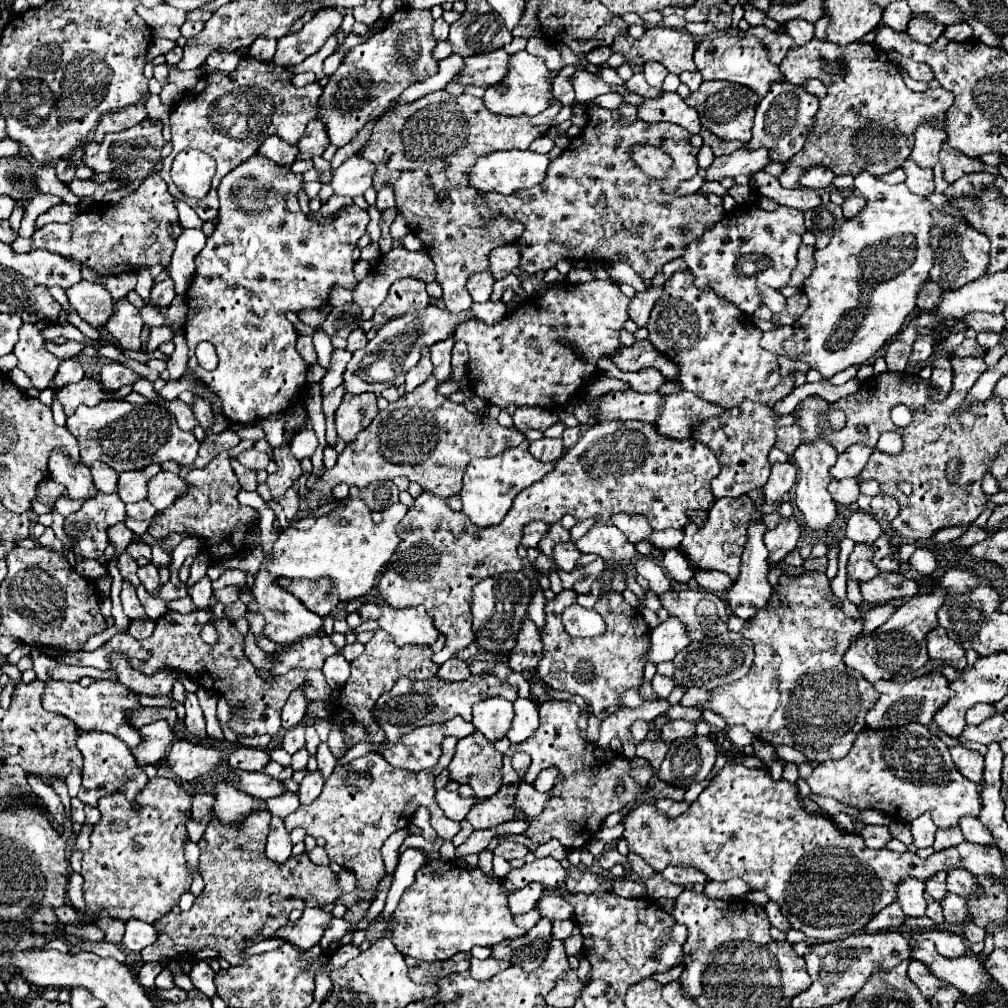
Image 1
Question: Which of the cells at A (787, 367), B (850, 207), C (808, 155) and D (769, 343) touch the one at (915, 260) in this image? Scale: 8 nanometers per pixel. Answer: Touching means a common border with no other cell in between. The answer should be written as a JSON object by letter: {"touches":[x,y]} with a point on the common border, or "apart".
{"A":{"touches":[800,361]},"B":{"touches":[864,207]},"C":{"touches":[868,172]},"D":{"touches":[787,338]}}

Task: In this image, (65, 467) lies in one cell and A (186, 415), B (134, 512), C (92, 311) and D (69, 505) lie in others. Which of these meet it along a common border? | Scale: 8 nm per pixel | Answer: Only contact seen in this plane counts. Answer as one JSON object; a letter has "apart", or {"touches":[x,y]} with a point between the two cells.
{"A":"apart","B":"apart","C":"apart","D":{"touches":[74,499]}}

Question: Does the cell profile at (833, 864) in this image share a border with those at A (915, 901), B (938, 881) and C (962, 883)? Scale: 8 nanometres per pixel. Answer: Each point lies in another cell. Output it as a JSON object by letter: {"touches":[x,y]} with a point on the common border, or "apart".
{"A":{"touches":[904,879]},"B":{"touches":[936,873]},"C":{"touches":[960,867]}}

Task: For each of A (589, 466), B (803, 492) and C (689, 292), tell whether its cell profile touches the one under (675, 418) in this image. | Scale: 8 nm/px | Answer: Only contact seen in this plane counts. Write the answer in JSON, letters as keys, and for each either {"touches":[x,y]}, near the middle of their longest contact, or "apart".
{"A":{"touches":[667,436]},"B":"apart","C":{"touches":[704,399]}}

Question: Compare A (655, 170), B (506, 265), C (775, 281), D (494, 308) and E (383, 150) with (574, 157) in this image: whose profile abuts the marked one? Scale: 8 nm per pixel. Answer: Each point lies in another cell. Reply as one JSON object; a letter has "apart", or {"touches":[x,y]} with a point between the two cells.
{"A":{"touches":[639,167]},"B":{"touches":[519,253]},"C":{"touches":[703,234]},"D":"apart","E":{"touches":[497,219]}}

